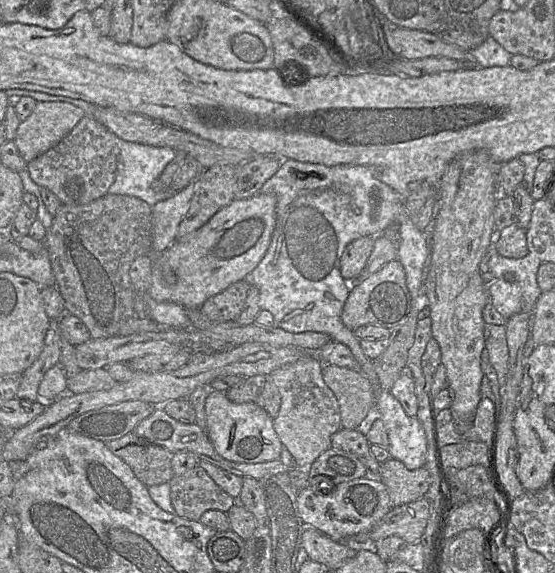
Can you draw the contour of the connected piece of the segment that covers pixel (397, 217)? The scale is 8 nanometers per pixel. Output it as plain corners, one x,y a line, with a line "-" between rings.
284,159
278,171
267,180
262,186
259,193
273,194
276,199
276,225
272,234
269,248
264,255
263,259
256,266
256,268
247,276
246,281
250,286
255,286
259,290
259,306
261,310
272,313
275,321
275,327
283,329
291,333
304,333
304,332
318,332
325,333
331,337
333,341
344,344
349,348
359,364
359,370
370,380
374,395
375,404
380,395
379,380
373,368
373,362
362,351
360,340
354,336
353,331
349,330
341,320
341,313
343,306
350,293
350,283
343,279
340,272
340,260
345,248
354,240
364,236
378,236
391,224
398,224
400,241
397,246
397,260
402,264
406,275
406,286
410,293
411,299
416,298
420,288
423,286
430,264
430,257
428,256
428,234
420,231
410,220
405,209
404,199
398,195
392,188
385,183
381,182
375,176
375,169
367,166
325,166
321,164
305,163
293,159

